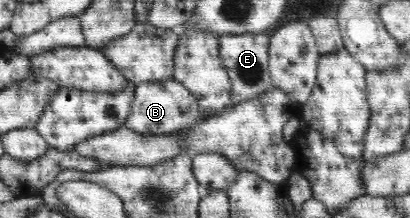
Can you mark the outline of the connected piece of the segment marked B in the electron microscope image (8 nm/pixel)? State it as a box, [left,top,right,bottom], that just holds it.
[124,79,199,134]

